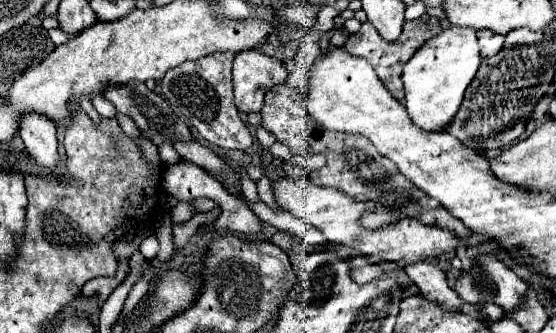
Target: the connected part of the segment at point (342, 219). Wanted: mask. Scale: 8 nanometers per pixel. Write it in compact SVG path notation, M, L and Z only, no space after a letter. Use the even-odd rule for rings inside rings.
M288 175L276 177L272 181L272 193L274 193L274 201L280 209L284 209L284 211L296 215L298 219L320 229L330 243L354 247L362 255L376 255L376 257L380 257L378 261L416 263L424 257L442 257L444 253L454 253L458 249L456 233L452 233L448 229L424 225L424 223L420 223L416 219L408 219L408 217L404 217L404 221L398 221L396 225L388 225L384 229L364 229L360 225L360 213L364 213L364 209L372 209L372 203L360 203L336 189L318 187L308 177L300 177L300 179L292 179Z

